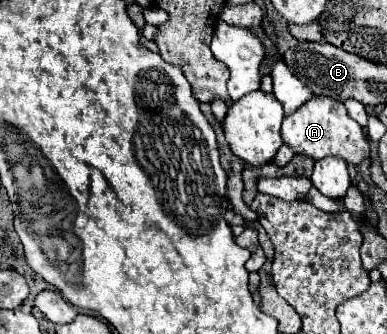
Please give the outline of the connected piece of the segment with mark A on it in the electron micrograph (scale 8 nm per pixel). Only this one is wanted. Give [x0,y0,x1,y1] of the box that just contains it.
[282,96,370,166]

